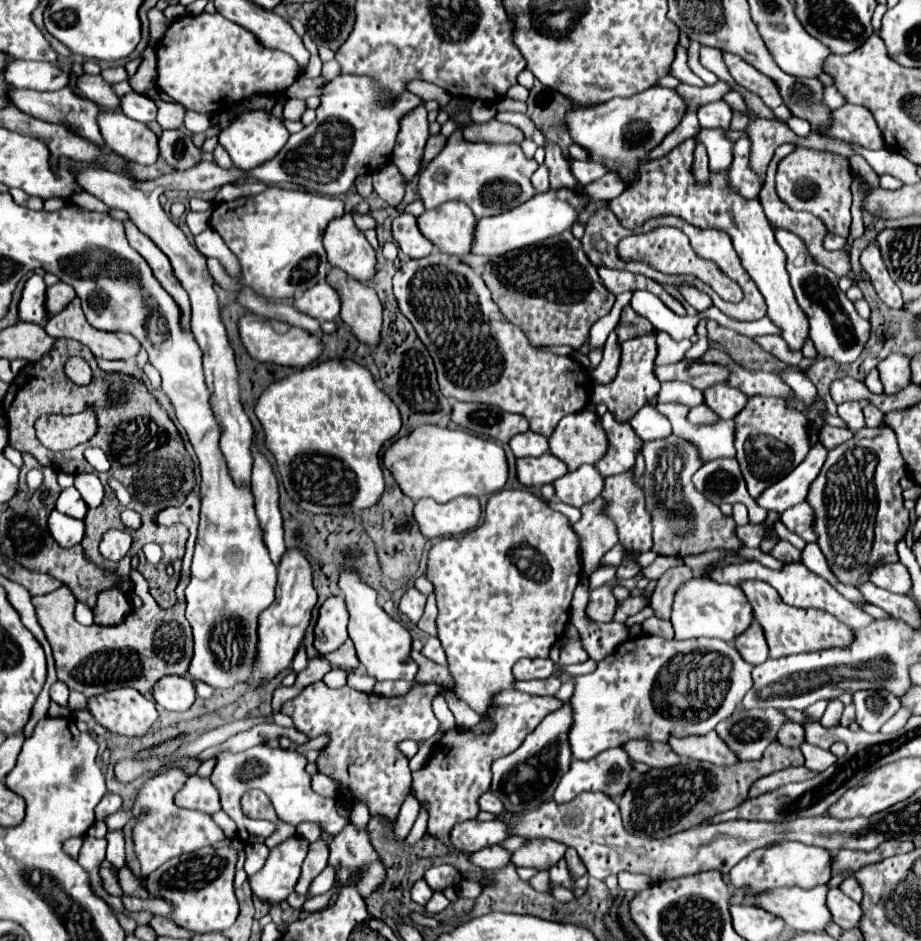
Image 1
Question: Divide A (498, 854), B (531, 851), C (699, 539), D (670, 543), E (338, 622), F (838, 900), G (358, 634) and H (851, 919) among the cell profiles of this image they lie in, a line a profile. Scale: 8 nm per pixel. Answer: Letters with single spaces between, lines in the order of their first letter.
A
B
C D
E
F H
G

